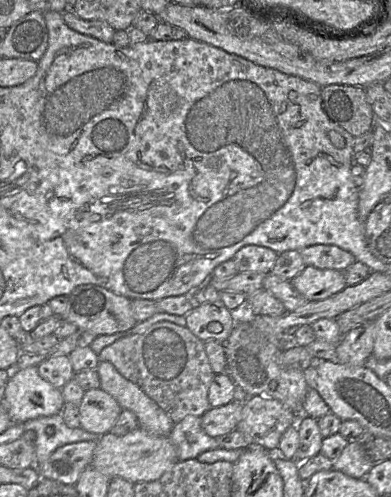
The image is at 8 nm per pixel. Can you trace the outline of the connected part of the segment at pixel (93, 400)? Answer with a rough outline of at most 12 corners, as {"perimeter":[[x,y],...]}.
{"perimeter":[[100,387],[79,404],[80,427],[104,435],[121,411]]}

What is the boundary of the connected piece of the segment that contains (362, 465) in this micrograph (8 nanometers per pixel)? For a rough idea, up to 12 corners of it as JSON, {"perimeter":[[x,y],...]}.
{"perimeter":[[350,441],[332,469],[362,479],[374,464],[361,441]]}

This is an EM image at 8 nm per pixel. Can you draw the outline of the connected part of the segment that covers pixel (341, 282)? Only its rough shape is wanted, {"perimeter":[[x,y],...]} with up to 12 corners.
{"perimeter":[[305,266],[290,281],[309,301],[347,286],[344,271]]}

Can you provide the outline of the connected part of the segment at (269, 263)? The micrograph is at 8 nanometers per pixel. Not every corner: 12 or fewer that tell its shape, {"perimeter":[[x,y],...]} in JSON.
{"perimeter":[[246,245],[232,258],[238,272],[269,274],[274,250]]}

